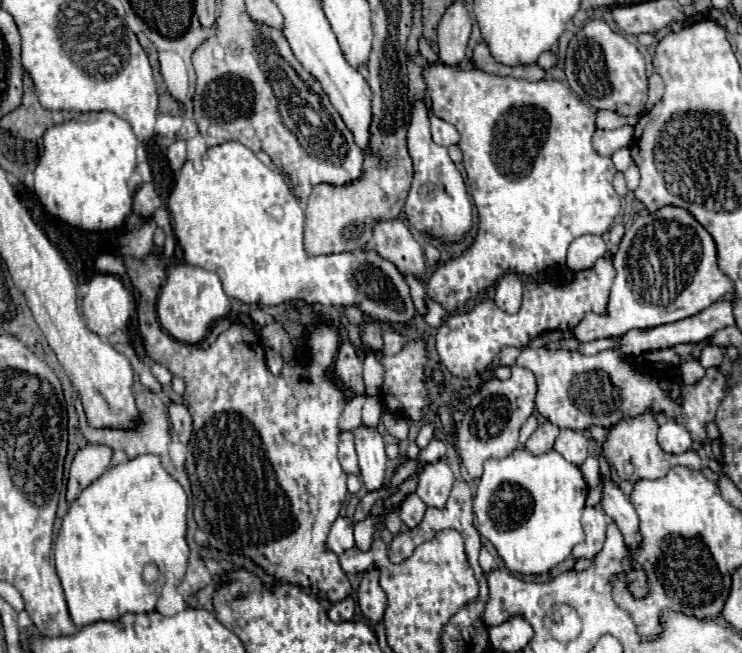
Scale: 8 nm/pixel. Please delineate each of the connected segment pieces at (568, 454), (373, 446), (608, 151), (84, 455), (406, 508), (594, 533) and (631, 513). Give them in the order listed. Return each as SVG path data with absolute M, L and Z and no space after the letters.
M562 429L554 449L570 463L574 465L582 465L586 455L588 455L588 437L580 431L574 429Z
M358 425L352 431L352 435L356 443L358 461L360 461L362 481L368 491L376 491L384 483L384 471L386 471L384 439L378 433L378 429L368 427L368 425Z
M624 125L620 129L612 129L612 131L596 129L596 133L592 137L592 143L594 143L594 149L600 155L610 157L614 151L618 151L622 147L628 147L632 139L634 139L634 127L632 125Z
M86 443L74 457L72 467L70 467L70 477L68 477L68 493L66 499L72 503L84 487L88 487L94 479L98 479L112 461L112 449L108 445L96 445L96 443Z
M408 493L404 497L404 501L400 503L400 519L404 521L406 527L412 529L412 527L416 527L422 521L424 509L426 509L424 501L416 493Z
M586 507L584 517L582 517L582 527L586 533L584 543L576 545L572 549L574 559L588 557L592 559L604 545L604 533L606 533L606 515L600 507Z
M604 481L604 499L602 499L602 507L604 511L616 521L624 543L628 549L638 549L642 547L642 535L640 535L640 521L638 515L632 507L632 503L628 501L628 497L612 483L612 481Z

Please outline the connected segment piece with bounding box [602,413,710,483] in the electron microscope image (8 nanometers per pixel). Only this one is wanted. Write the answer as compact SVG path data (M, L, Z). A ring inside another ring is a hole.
M644 413L644 415L636 415L632 419L624 419L608 431L608 439L602 445L604 457L610 461L610 465L616 467L620 479L632 481L632 483L636 483L640 479L660 479L668 473L670 467L680 465L680 463L690 467L690 469L702 469L710 463L710 459L702 459L694 451L688 451L682 455L664 453L656 443L656 431L658 431L658 423L656 423L656 415L652 415L652 413Z

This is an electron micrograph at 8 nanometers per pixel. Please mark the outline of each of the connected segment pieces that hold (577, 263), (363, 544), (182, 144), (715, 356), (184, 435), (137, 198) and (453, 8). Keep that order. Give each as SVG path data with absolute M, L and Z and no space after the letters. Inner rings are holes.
M582 235L568 247L566 267L570 271L582 271L594 265L596 259L606 255L606 243L600 235Z
M364 519L360 521L356 527L354 527L354 539L356 539L356 547L362 549L362 551L368 551L370 545L372 545L372 539L374 539L374 529L378 525L380 519Z
M184 139L174 141L174 143L168 147L166 157L168 157L168 161L170 161L170 165L172 165L174 169L180 169L180 167L184 165L184 161L186 161L186 141L184 141Z
M708 344L708 347L702 351L702 367L718 367L720 363L722 363L722 359L724 359L723 350L716 345ZM714 351L718 351L718 353L714 353Z
M170 403L170 423L174 433L182 443L188 443L192 433L192 415L190 411L180 403Z
M142 183L134 195L134 213L140 215L142 219L150 219L158 207L162 207L162 201L160 201L154 185Z
M454 1L442 15L436 35L438 35L438 57L446 65L460 65L466 57L468 39L472 33L472 21L462 1Z

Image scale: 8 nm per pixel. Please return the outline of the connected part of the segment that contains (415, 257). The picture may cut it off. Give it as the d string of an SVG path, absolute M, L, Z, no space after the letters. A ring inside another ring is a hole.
M400 219L376 223L376 227L372 227L372 239L366 243L364 251L376 251L380 257L394 263L400 273L422 277L426 271L422 247Z

